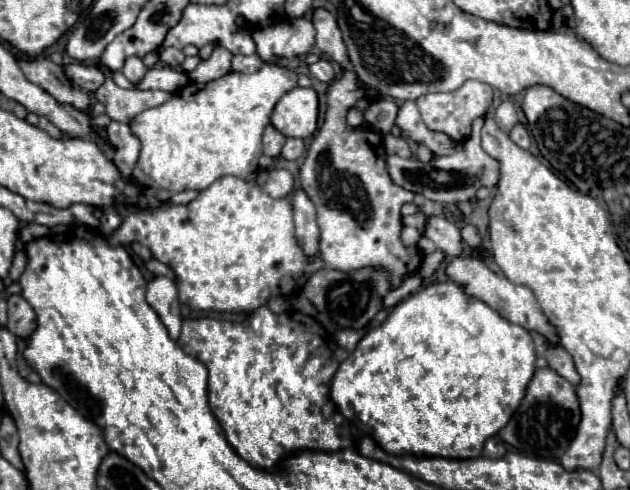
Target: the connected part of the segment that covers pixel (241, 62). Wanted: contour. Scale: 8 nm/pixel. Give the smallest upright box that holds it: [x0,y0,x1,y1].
[233,54,265,72]

